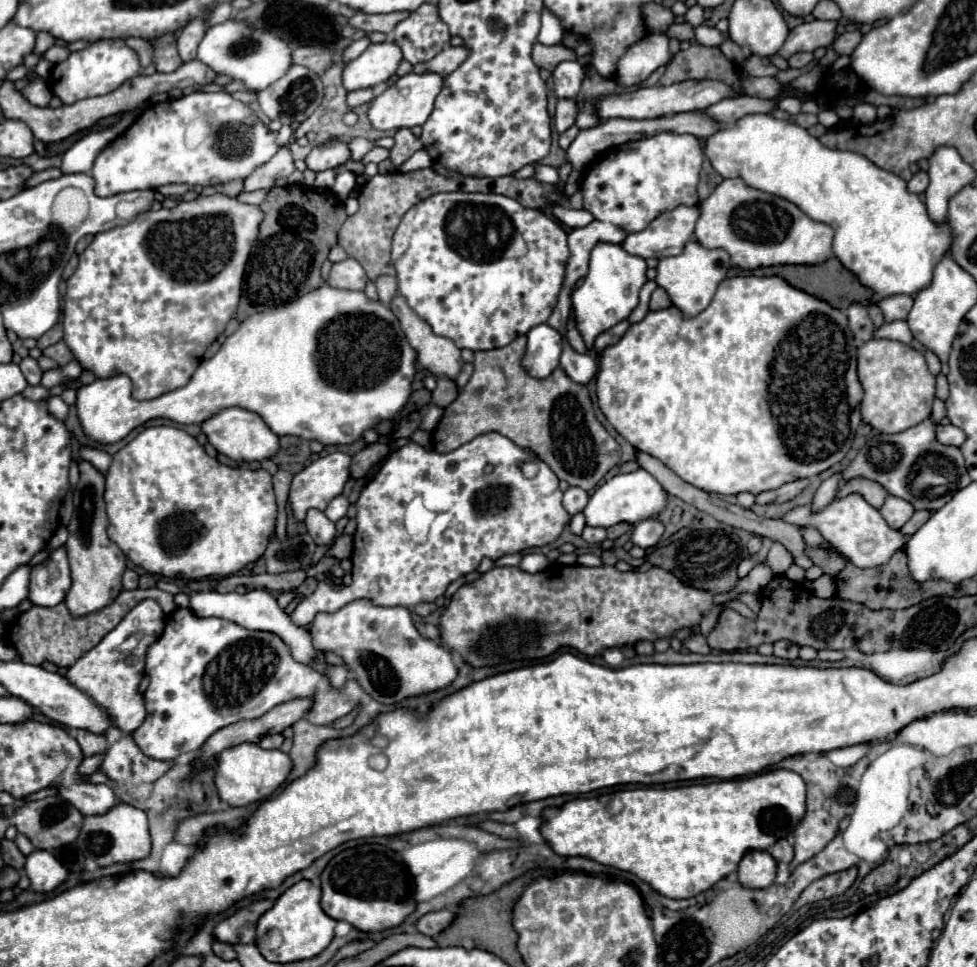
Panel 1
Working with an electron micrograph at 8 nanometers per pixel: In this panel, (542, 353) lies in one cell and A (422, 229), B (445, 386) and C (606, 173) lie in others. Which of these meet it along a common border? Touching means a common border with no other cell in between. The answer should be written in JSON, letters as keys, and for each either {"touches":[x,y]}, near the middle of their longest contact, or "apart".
{"A":{"touches":[535,326]},"B":"apart","C":"apart"}

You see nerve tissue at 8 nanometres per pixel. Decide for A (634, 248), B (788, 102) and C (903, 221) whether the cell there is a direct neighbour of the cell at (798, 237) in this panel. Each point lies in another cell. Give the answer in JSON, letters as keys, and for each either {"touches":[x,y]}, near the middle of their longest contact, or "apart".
{"A":{"touches":[696,222]},"B":"apart","C":{"touches":[789,202]}}

